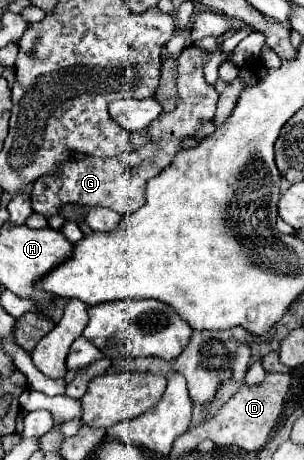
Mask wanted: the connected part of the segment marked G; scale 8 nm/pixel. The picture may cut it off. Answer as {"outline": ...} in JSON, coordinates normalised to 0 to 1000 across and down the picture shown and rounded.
{"outline":[[[638,98],[612,102],[579,133],[579,237],[559,246],[526,246],[480,280],[493,289],[493,307],[461,324],[428,333],[401,333],[382,341],[309,341],[263,337],[211,354],[211,389],[204,385],[138,385],[112,398],[105,411],[105,454],[138,463],[145,472],[191,463],[204,441],[263,441],[263,446],[336,446],[362,450],[382,463],[428,467],[434,459],[474,446],[474,411],[480,393],[513,385],[566,341],[599,324],[592,307],[605,298],[632,298],[664,263],[697,263],[717,220],[717,198],[671,172],[664,141],[684,115]]]}

